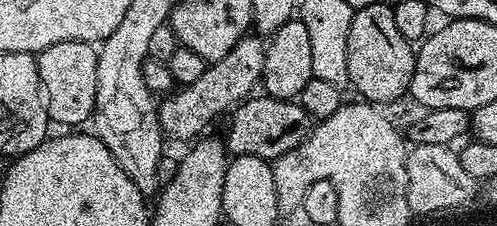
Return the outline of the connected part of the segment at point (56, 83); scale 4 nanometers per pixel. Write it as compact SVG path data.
M59 41L47 49L36 52L35 58L41 90L47 100L47 110L54 124L66 123L73 129L76 123L88 124L95 109L95 69L98 48L83 41Z

